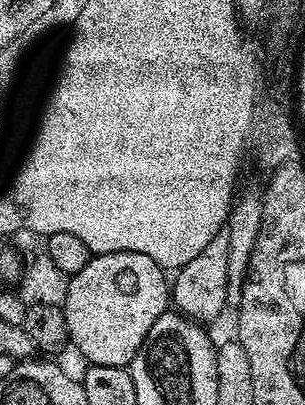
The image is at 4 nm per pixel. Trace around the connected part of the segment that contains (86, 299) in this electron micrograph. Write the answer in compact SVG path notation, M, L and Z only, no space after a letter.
M115 251L105 255L93 254L88 264L68 280L63 303L66 329L71 346L76 346L92 365L128 367L150 333L150 325L170 307L170 279L165 268L159 267L146 253Z

